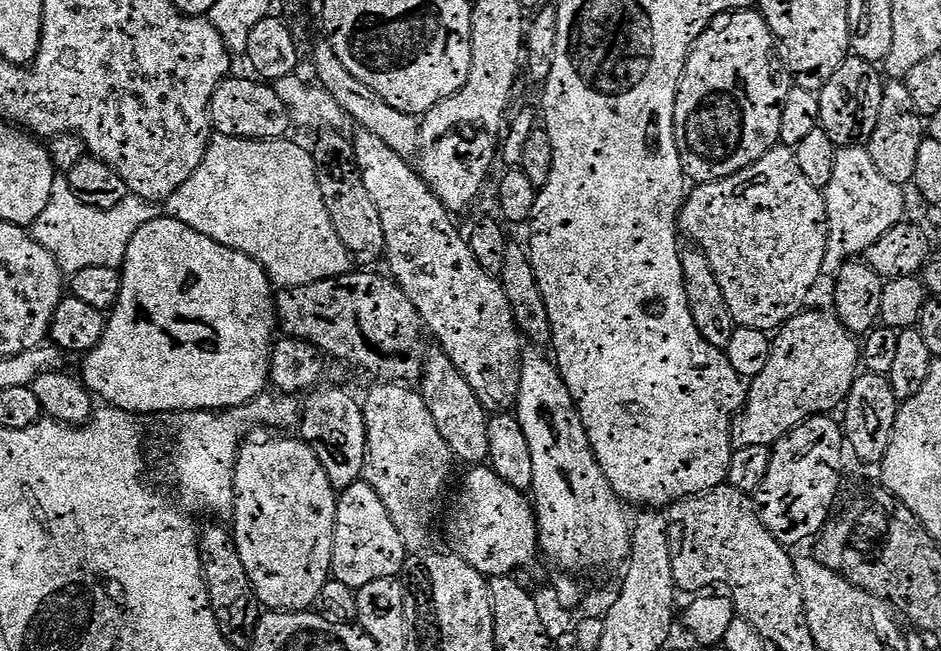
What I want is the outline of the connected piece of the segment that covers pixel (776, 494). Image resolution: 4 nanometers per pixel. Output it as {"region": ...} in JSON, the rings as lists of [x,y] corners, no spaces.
{"region":[[[828,414],[812,416],[771,447],[768,479],[754,493],[754,503],[761,522],[785,546],[813,539],[817,535],[816,523],[823,525],[831,515],[830,508],[840,486],[844,451],[843,427],[832,419]]]}

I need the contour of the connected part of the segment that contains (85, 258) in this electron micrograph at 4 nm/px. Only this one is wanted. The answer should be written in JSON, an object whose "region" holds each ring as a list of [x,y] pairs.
{"region":[[[64,178],[53,179],[52,197],[42,210],[35,224],[31,225],[30,235],[56,260],[61,273],[75,274],[91,268],[119,269],[124,262],[124,255],[138,230],[146,222],[155,220],[158,215],[157,205],[150,200],[127,195],[122,202],[112,208],[91,208],[74,195]]]}

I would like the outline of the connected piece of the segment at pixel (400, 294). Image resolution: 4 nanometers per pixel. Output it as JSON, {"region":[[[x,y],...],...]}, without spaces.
{"region":[[[349,270],[339,276],[331,277],[327,280],[313,280],[310,284],[303,284],[300,288],[284,288],[280,293],[274,296],[274,320],[285,337],[293,340],[304,340],[307,344],[312,344],[321,353],[329,352],[332,356],[337,356],[340,360],[349,360],[352,364],[357,364],[360,368],[365,368],[368,372],[380,376],[384,382],[404,382],[407,376],[412,376],[416,371],[422,368],[422,352],[420,356],[420,332],[422,333],[422,325],[420,323],[420,315],[414,310],[412,303],[406,298],[406,294],[402,289],[397,288],[391,279],[383,280],[380,276],[375,276],[372,272],[355,272]]]}

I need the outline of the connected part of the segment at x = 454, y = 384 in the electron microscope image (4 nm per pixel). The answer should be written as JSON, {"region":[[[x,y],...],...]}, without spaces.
{"region":[[[433,350],[429,356],[427,353],[426,372],[427,368],[428,381],[425,382],[423,391],[428,395],[428,413],[436,423],[438,434],[442,434],[446,446],[457,461],[465,460],[465,465],[468,466],[483,465],[488,459],[488,423],[485,408],[480,405],[465,380],[460,379],[456,367],[444,357],[443,352]]]}

